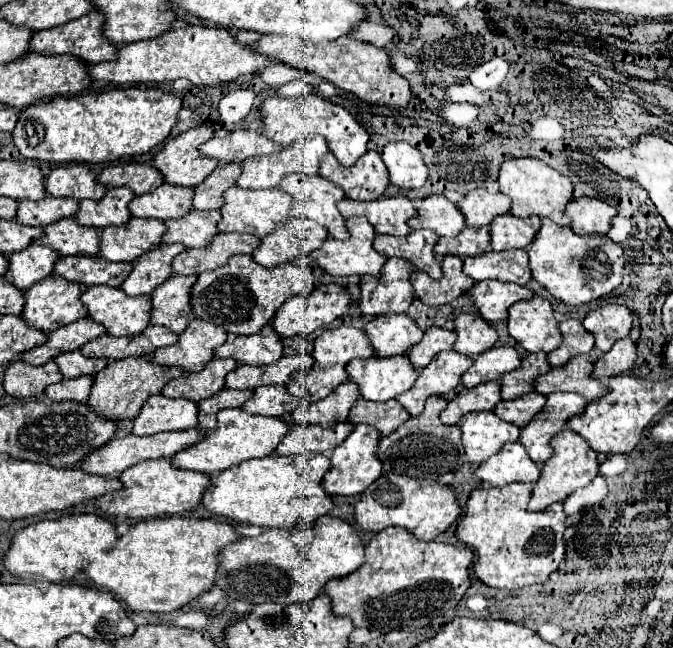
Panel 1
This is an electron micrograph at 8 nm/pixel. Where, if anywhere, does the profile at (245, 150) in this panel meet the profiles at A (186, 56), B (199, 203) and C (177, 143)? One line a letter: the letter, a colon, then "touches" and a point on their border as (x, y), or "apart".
A: apart
B: touches (229, 162)
C: touches (204, 155)

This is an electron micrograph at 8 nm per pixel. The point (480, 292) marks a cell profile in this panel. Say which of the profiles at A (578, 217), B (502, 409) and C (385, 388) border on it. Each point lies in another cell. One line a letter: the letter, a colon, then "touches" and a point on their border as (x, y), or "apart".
A: apart
B: apart
C: apart

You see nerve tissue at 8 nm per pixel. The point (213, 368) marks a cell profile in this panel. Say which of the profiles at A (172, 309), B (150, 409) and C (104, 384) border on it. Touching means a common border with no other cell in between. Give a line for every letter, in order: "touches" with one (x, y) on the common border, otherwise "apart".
A: apart
B: touches (178, 397)
C: touches (171, 380)

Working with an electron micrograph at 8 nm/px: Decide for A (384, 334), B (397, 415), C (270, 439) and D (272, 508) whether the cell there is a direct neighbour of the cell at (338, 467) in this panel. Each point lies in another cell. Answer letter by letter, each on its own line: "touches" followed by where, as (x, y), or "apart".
A: apart
B: touches (370, 425)
C: apart
D: touches (323, 477)

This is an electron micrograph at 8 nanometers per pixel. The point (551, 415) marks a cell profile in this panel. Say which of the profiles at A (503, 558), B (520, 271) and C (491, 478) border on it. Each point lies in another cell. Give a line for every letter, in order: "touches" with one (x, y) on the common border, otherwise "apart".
A: apart
B: apart
C: touches (527, 453)

